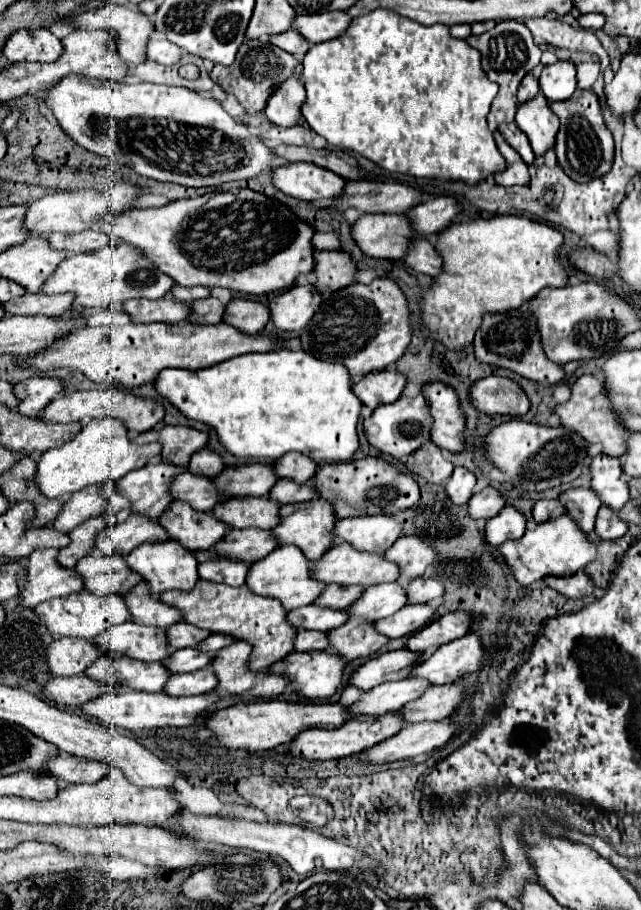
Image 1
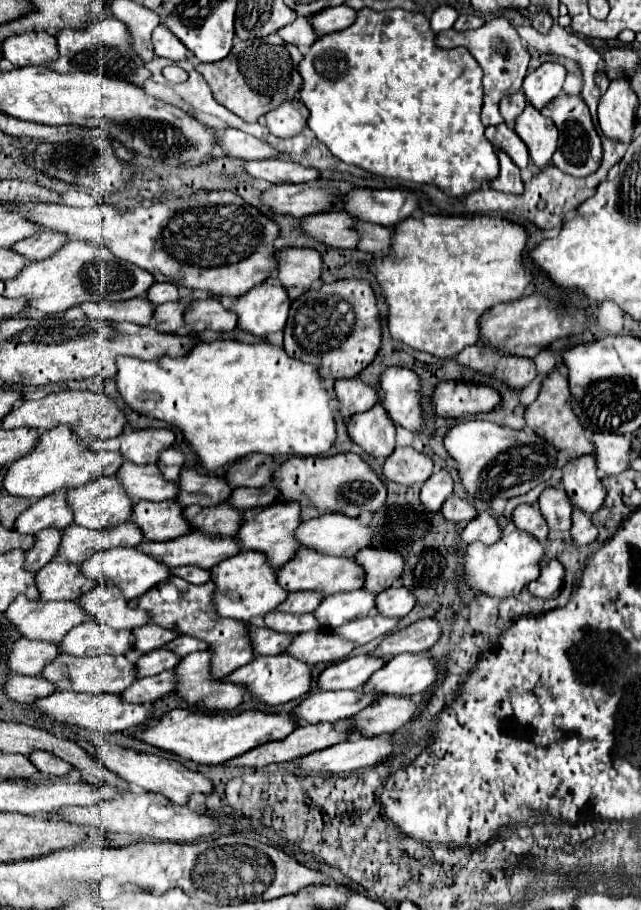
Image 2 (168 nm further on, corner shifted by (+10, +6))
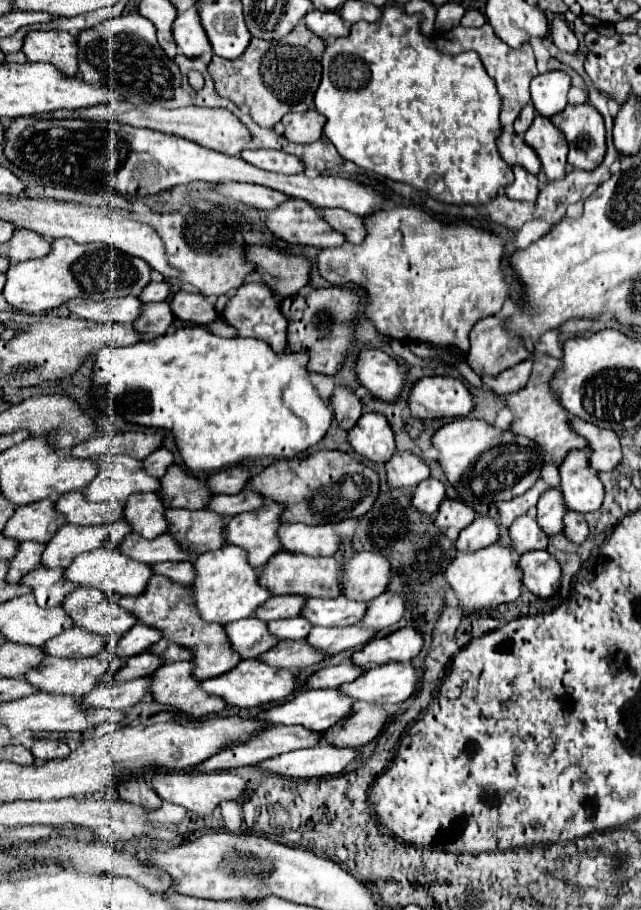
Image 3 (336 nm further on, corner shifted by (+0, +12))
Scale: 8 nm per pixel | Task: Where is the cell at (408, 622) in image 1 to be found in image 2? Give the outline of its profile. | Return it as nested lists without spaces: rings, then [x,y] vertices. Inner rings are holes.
[[[367,616],[361,620],[353,620],[349,624],[343,624],[341,628],[333,630],[343,640],[349,640],[353,644],[367,644],[379,636],[391,634],[397,628],[399,620],[391,620],[385,616]]]

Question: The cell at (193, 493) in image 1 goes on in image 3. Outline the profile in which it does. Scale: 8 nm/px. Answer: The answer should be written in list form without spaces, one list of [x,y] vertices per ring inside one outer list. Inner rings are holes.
[[[111,456],[99,458],[99,474],[95,480],[83,488],[83,494],[91,502],[103,500],[119,500],[125,502],[131,494],[137,492],[159,492],[161,480],[147,474],[143,462],[133,456]]]

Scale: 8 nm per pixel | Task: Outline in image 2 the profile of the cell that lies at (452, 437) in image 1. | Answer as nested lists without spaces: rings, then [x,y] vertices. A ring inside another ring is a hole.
[[[387,368],[379,378],[379,390],[383,392],[381,404],[393,422],[407,430],[423,428],[423,414],[419,408],[419,380],[409,368]]]

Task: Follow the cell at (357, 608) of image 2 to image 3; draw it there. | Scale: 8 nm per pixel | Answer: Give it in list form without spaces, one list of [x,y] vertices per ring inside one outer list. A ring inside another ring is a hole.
[[[347,596],[339,598],[309,598],[303,616],[313,626],[351,626],[361,622],[367,612],[365,602],[355,602]]]

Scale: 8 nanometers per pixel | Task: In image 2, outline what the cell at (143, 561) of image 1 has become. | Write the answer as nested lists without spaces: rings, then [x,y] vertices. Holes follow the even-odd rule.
[[[111,548],[111,550],[103,550],[91,556],[91,560],[85,560],[79,566],[81,574],[87,578],[93,578],[101,584],[111,582],[113,586],[117,586],[121,590],[121,594],[127,600],[133,600],[141,594],[145,594],[149,588],[153,588],[155,584],[163,582],[169,578],[169,568],[157,560],[153,560],[151,556],[139,552],[137,548]]]

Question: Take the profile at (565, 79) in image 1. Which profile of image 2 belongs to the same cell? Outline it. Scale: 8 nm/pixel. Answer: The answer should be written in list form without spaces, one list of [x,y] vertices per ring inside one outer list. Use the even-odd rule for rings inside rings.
[[[545,62],[523,80],[523,94],[531,106],[541,110],[559,96],[565,80],[565,68],[557,62]]]

